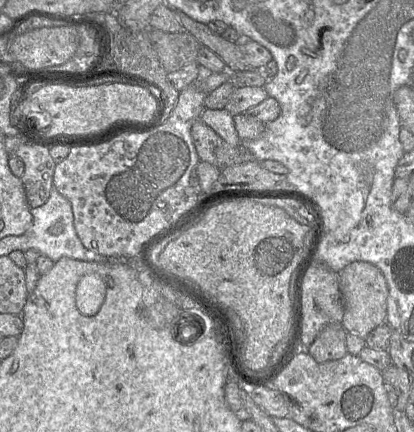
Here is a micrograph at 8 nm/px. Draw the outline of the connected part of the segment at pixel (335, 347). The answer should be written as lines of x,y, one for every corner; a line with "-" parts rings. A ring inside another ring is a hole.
342,324
327,325
308,348
308,354
318,363
340,360
347,354
347,332

